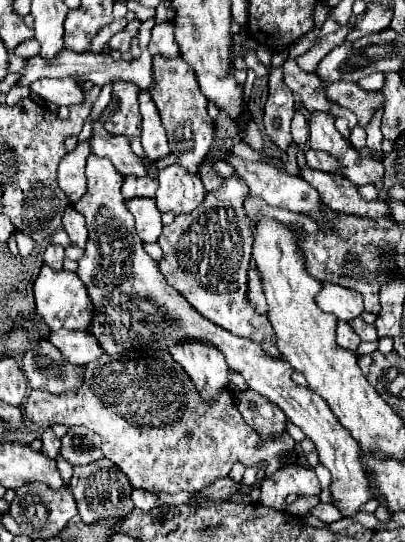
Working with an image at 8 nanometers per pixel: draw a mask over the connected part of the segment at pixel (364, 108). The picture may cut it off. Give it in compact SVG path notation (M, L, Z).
M335 81L325 85L325 97L343 109L349 109L359 119L361 127L367 127L377 109L383 109L385 97L381 91L365 91L353 81Z

